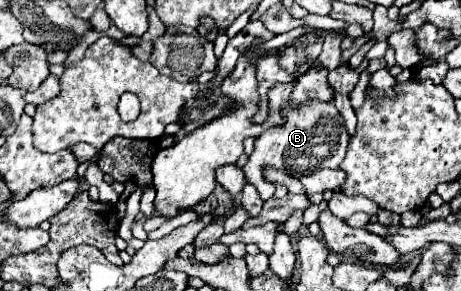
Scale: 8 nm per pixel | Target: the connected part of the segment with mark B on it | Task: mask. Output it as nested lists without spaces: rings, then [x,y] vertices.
[[[307,101],[305,105],[287,103],[283,113],[285,113],[285,119],[281,125],[263,131],[255,139],[255,149],[243,167],[247,181],[257,187],[259,197],[263,201],[271,199],[273,191],[275,191],[275,187],[263,179],[265,165],[281,169],[287,175],[293,175],[297,179],[303,177],[305,173],[313,173],[323,167],[337,169],[345,157],[345,149],[347,149],[347,141],[349,141],[345,121],[339,115],[339,111],[335,109],[333,101]]]

